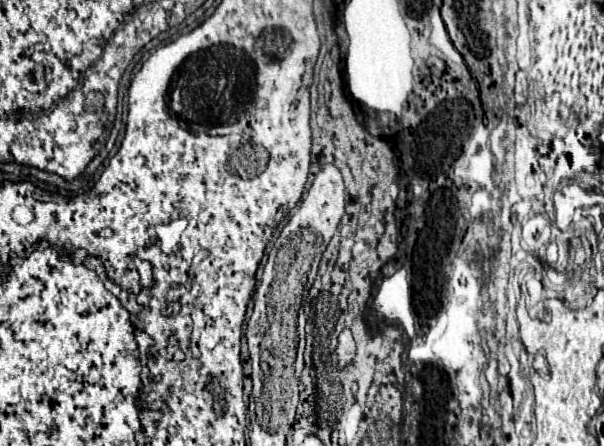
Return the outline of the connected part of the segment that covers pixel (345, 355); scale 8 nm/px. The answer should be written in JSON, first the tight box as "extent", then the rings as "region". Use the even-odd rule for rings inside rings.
{"extent":[336,330,354,366],"region":[[[344,330],[340,334],[340,342],[336,346],[336,360],[338,360],[338,366],[346,366],[348,362],[352,362],[354,358],[354,340],[352,340],[352,334],[350,330]]]}

